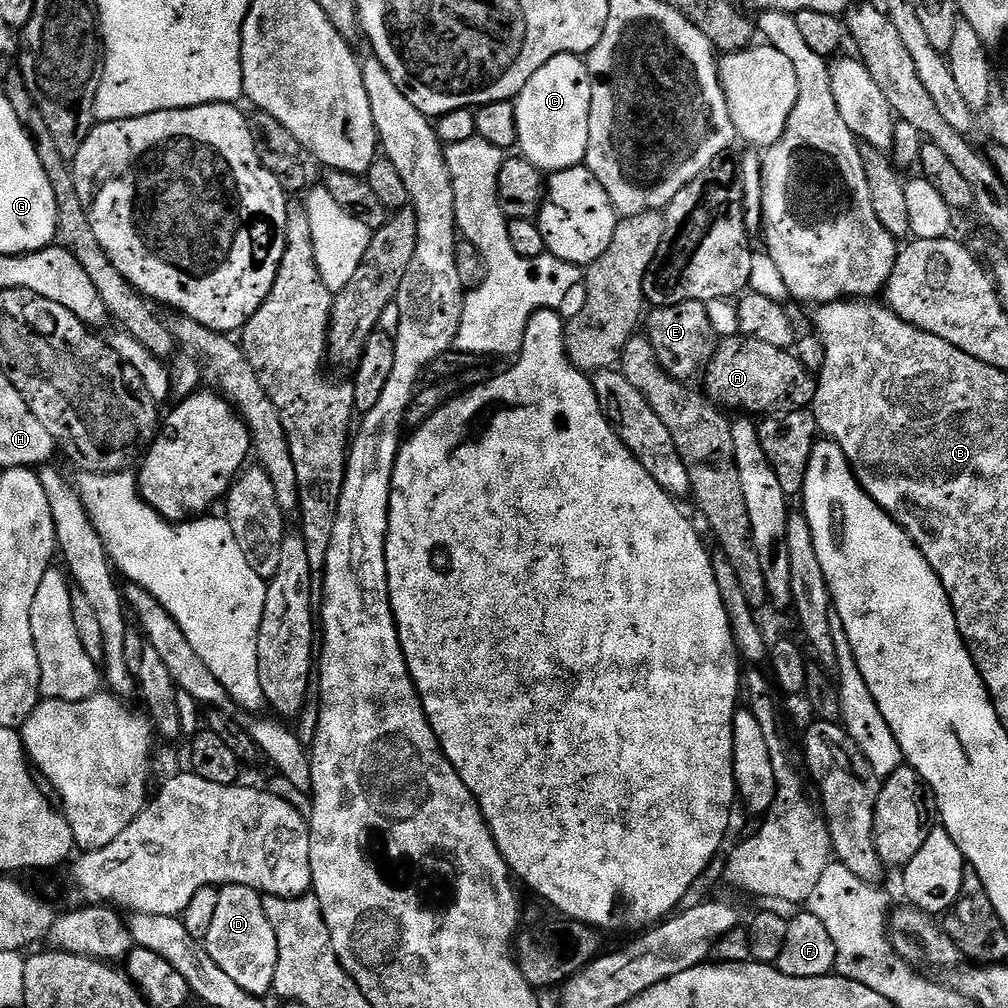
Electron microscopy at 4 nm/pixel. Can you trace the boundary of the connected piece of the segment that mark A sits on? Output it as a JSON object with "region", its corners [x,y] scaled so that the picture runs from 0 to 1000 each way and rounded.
{"region":[[[727,331],[723,337],[709,342],[706,356],[700,361],[702,385],[700,389],[707,398],[718,401],[739,401],[746,409],[753,411],[770,411],[775,407],[798,407],[809,398],[811,374],[797,365],[796,359],[786,353],[785,348],[772,343],[760,343],[760,339],[741,336]]]}

